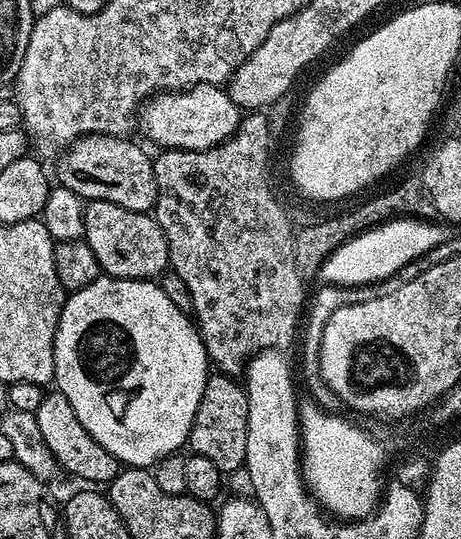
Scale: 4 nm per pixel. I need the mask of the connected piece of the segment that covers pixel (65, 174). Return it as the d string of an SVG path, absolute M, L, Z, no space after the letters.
M91 133L88 137L80 137L59 154L56 165L56 177L63 188L74 191L85 202L105 201L118 207L126 207L126 211L147 213L156 208L156 180L154 179L153 158L144 154L144 149L127 136L111 137L101 133Z

